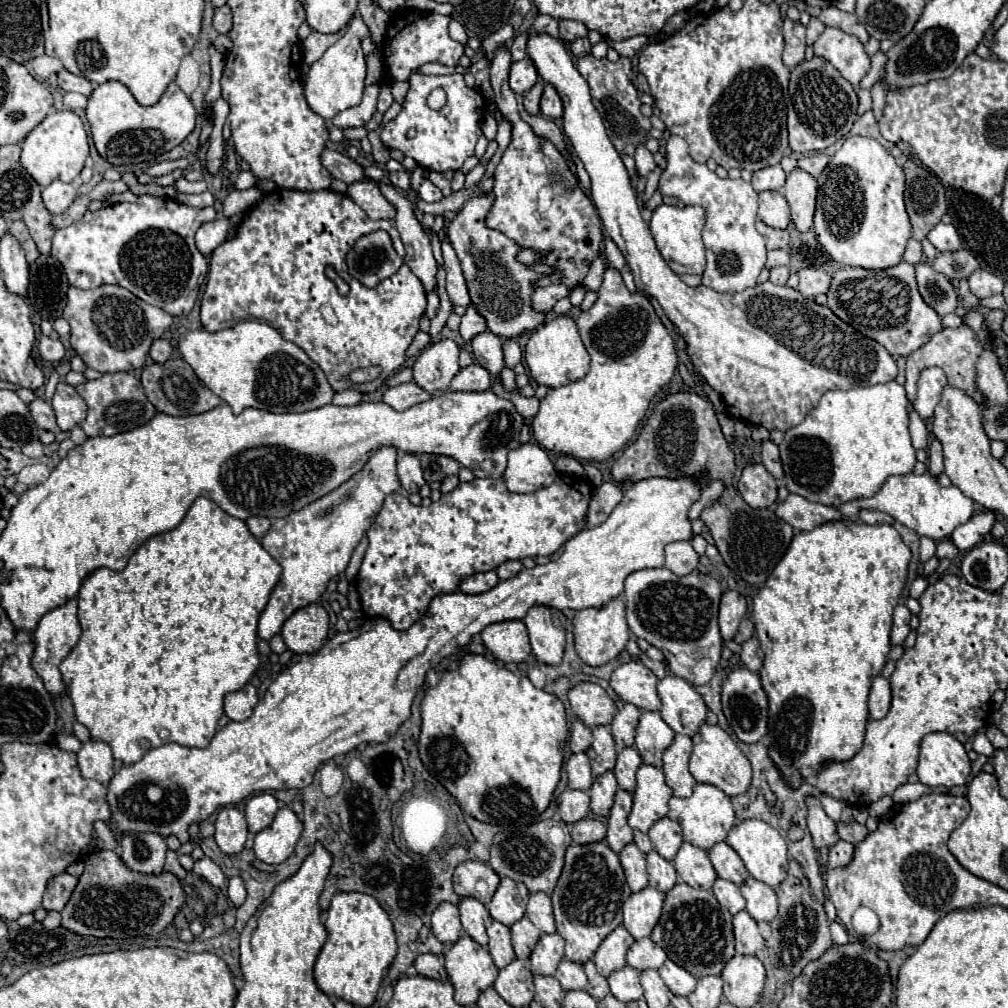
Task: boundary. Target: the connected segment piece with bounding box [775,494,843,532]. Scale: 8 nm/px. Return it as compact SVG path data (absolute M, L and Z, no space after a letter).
M789 494L785 498L785 502L777 502L775 514L779 518L783 518L787 524L791 524L795 532L813 530L815 526L819 526L823 522L843 518L833 506L813 504L813 502L805 500L803 496L793 496L793 494Z

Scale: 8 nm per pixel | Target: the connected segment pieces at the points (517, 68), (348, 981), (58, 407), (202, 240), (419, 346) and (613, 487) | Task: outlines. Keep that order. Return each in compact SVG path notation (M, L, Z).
M523 58L519 62L513 62L511 72L509 72L509 86L515 94L523 94L533 88L537 82L537 70L529 58Z
M337 892L327 910L325 928L329 938L315 964L317 986L327 996L343 998L355 1006L371 1006L383 980L383 972L397 956L397 942L389 914L369 894Z
M63 380L57 384L57 390L51 402L53 402L53 410L61 430L71 430L73 426L81 424L87 416L87 404L77 394L77 390Z
M221 218L221 220L211 220L211 222L205 222L197 234L195 234L195 244L197 244L197 250L209 258L211 252L223 244L227 240L227 234L231 230L231 218Z
M417 332L415 334L415 338L413 338L413 342L411 342L411 346L409 346L409 350L407 350L407 356L409 358L413 358L413 356L417 356L427 344L429 344L429 334L425 334L425 332Z
M605 482L601 484L589 502L589 510L587 510L587 528L593 528L597 524L601 524L611 510L621 502L623 492L619 490L619 486L615 482Z

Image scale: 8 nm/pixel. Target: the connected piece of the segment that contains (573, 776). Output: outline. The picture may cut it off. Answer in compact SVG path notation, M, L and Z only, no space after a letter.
M573 754L567 762L567 778L569 788L573 790L589 790L593 784L591 776L591 764L587 754Z

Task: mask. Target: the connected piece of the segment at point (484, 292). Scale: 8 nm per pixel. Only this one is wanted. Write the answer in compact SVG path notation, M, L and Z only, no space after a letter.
M475 194L473 198L469 198L457 218L451 220L447 236L461 262L471 302L487 320L489 332L501 338L511 338L527 330L535 330L543 322L545 314L539 314L531 308L531 292L535 290L533 280L537 280L539 276L533 270L527 270L525 264L515 260L521 248L505 234L487 228L483 222L491 204L493 198L489 194Z

